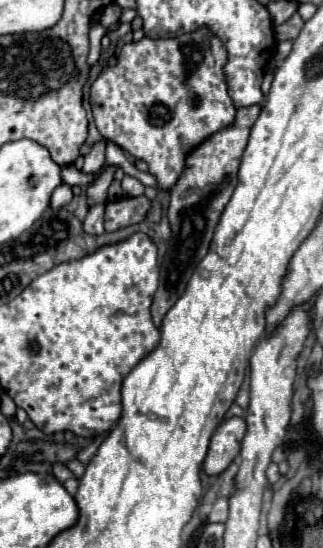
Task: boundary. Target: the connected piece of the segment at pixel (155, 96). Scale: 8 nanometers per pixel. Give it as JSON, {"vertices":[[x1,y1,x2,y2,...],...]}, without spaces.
{"vertices":[[208,29,160,41,144,37,138,43,124,45,118,53,118,63,106,67,90,89,90,103,100,135,126,149,134,159,144,161,160,189,170,191,186,169,186,157,202,141,234,121,236,109,228,97,228,85,222,71,224,61,228,61,228,53,224,53,224,45,220,45,220,39,212,37]]}

